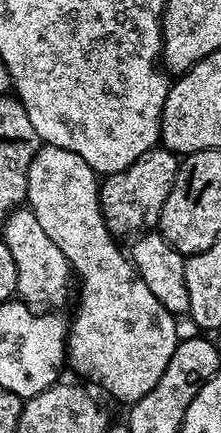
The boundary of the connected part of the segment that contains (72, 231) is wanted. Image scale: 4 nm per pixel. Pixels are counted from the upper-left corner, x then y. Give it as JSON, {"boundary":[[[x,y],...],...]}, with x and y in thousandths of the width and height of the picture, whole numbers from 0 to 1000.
{"boundary":[[[190,333],[158,351],[158,370],[140,370],[140,388],[122,397],[122,480],[158,490],[158,508],[176,508],[195,536],[231,545],[249,573],[285,582],[308,600],[326,630],[367,649],[367,700],[348,707],[348,727],[321,734],[312,785],[299,792],[299,829],[308,843],[376,873],[457,891],[520,921],[597,933],[665,910],[715,885],[756,838],[787,820],[810,788],[801,771],[805,737],[701,684],[683,665],[647,656],[647,647],[602,621],[597,603],[548,589],[534,552],[493,538],[457,487],[448,446],[448,404],[376,370],[376,360],[339,360],[339,351],[303,351],[303,342],[267,342]]]}

